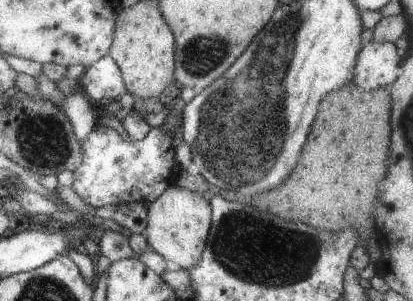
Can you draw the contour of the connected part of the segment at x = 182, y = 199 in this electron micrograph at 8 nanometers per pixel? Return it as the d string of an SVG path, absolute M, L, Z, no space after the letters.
M178 186L168 187L154 202L147 204L147 224L143 235L152 251L164 260L172 261L181 269L196 266L206 248L206 241L212 226L212 207L203 194L196 194Z

